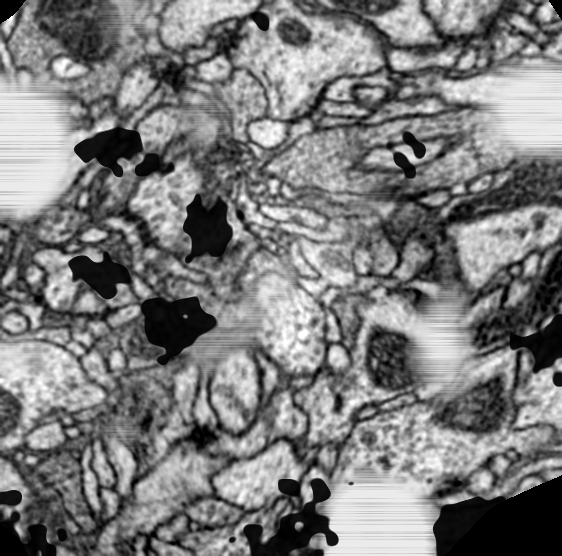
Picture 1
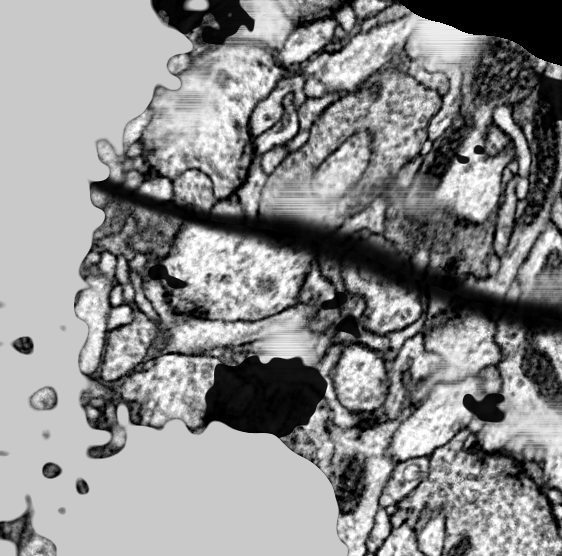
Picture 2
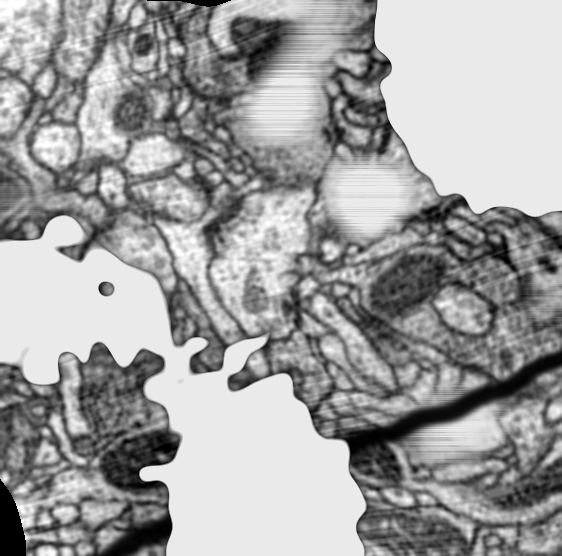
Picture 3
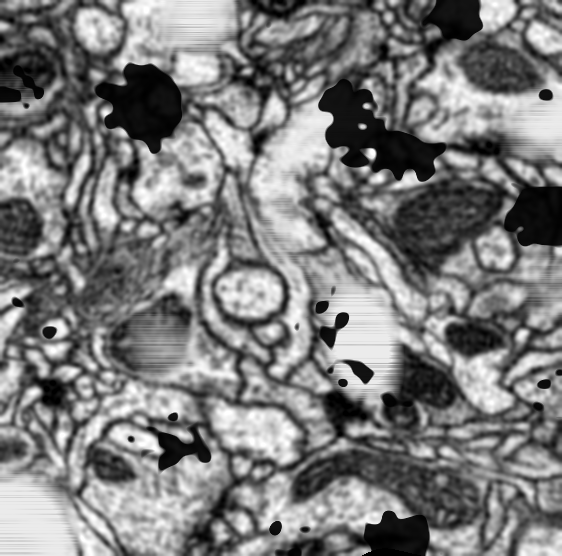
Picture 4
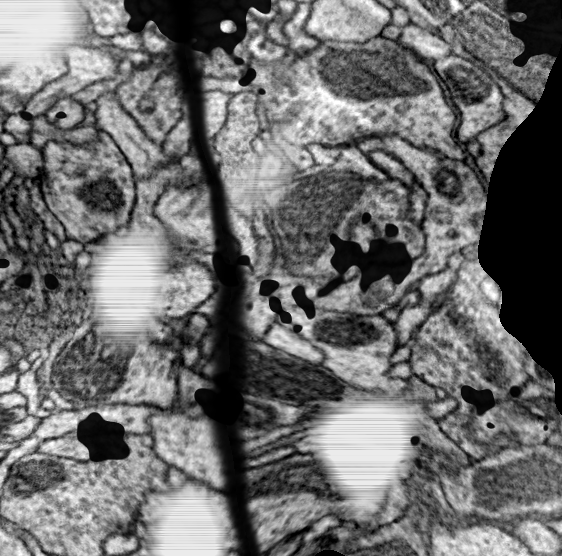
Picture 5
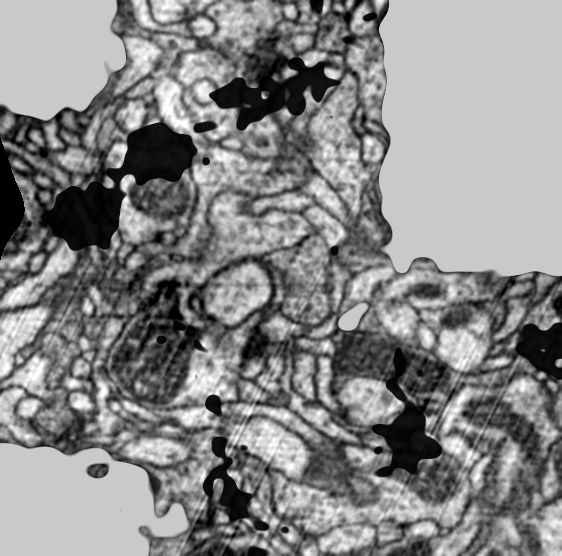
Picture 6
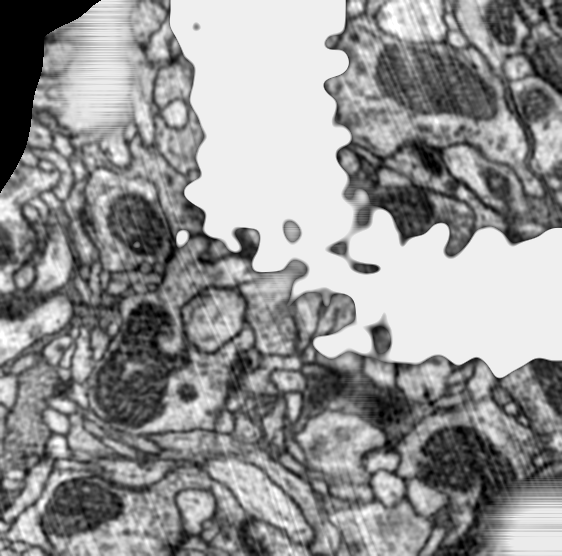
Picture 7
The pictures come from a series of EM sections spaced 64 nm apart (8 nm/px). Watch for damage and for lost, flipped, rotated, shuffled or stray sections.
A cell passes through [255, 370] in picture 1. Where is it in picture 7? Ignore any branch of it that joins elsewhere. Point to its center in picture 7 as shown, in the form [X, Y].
[213, 318]

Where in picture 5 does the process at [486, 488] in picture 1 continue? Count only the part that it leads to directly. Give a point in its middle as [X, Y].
[315, 532]

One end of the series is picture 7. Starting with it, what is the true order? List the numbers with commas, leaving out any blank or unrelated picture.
7, 6, 5, 4, 3, 2, 1

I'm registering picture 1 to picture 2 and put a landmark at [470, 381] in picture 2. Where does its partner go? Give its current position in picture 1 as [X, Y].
[313, 456]

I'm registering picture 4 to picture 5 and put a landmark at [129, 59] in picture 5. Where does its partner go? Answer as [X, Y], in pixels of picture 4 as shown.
[226, 64]

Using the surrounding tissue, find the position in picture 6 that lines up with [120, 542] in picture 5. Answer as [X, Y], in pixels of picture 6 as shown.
[200, 536]

